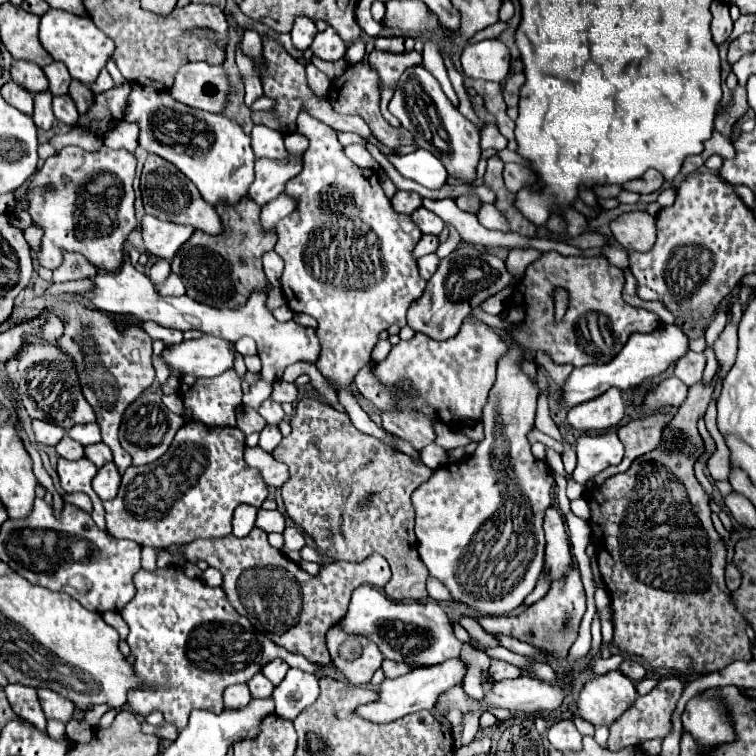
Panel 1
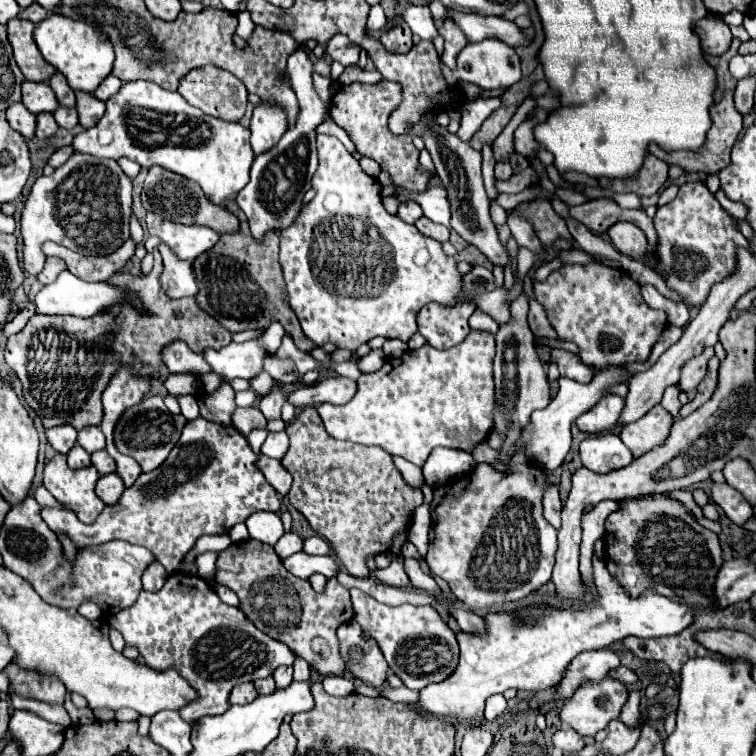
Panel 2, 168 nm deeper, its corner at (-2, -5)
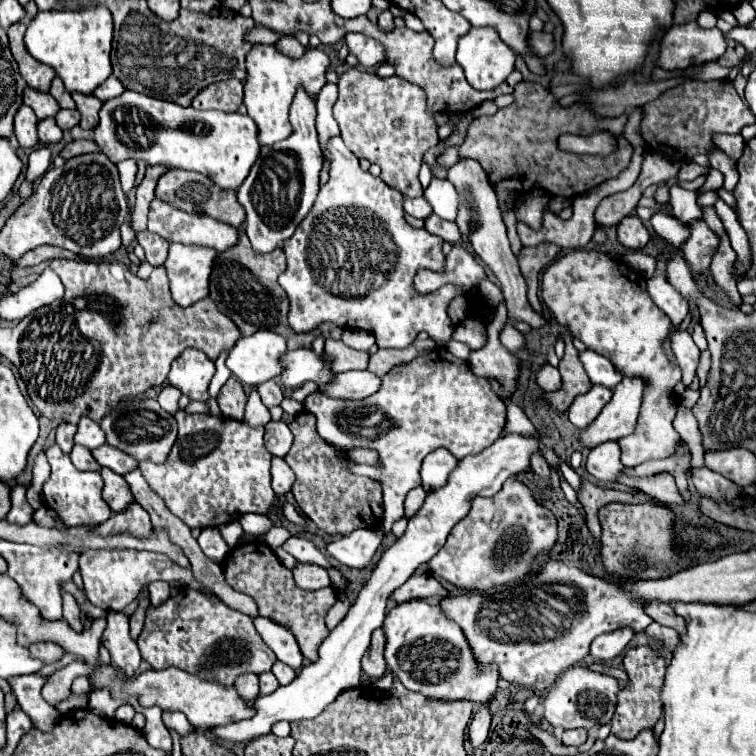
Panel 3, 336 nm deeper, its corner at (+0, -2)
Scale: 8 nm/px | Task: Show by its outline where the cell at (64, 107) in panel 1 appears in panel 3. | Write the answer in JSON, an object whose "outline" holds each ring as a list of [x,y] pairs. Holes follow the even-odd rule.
{"outline":[[[60,110],[58,116],[54,116],[54,118],[62,130],[70,130],[72,126],[76,126],[80,122],[80,112],[78,110]]]}

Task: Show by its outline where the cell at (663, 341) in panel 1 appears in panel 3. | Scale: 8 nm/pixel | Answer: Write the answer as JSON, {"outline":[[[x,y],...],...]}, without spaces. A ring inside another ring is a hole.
{"outline":[[[542,430],[530,436],[508,434],[508,436],[498,438],[490,448],[486,448],[478,456],[462,458],[458,468],[448,476],[446,486],[428,492],[422,508],[408,520],[408,528],[404,536],[398,538],[396,544],[384,552],[384,556],[380,558],[378,566],[372,572],[372,578],[360,590],[356,602],[352,604],[342,624],[338,624],[330,632],[330,636],[322,642],[318,650],[320,660],[302,668],[300,674],[288,686],[280,686],[278,690],[274,690],[274,694],[266,694],[266,696],[260,694],[252,702],[252,708],[254,708],[252,718],[238,720],[228,726],[210,728],[210,734],[220,740],[248,744],[248,740],[256,740],[260,736],[270,734],[272,726],[280,720],[294,722],[302,718],[316,718],[330,702],[334,702],[334,698],[340,692],[358,688],[360,686],[360,660],[370,644],[372,630],[380,628],[384,622],[388,596],[396,588],[400,588],[420,564],[426,564],[444,546],[450,530],[468,514],[472,498],[494,496],[510,476],[514,476],[516,472],[530,470],[532,454],[540,452],[540,442],[542,442]]]}

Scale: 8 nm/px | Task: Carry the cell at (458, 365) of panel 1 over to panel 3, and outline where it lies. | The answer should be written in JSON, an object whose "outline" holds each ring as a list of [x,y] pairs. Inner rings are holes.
{"outline":[[[434,348],[428,354],[416,356],[408,364],[394,366],[388,374],[382,376],[382,384],[374,396],[368,396],[366,400],[350,402],[350,400],[334,400],[320,392],[310,394],[306,400],[306,410],[316,416],[316,430],[318,434],[336,448],[348,450],[356,446],[364,448],[376,448],[380,454],[380,466],[354,466],[354,474],[374,478],[382,484],[384,492],[384,518],[382,518],[382,530],[388,534],[392,524],[398,522],[404,516],[404,496],[408,490],[420,486],[420,464],[432,450],[444,446],[448,448],[458,460],[478,454],[494,440],[500,438],[500,432],[506,422],[506,404],[492,392],[490,384],[476,376],[468,362],[454,358],[446,348]]]}

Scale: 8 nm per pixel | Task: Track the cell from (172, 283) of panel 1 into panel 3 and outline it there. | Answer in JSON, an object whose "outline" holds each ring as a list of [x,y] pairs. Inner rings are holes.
{"outline":[[[170,244],[166,270],[170,292],[176,304],[190,306],[208,296],[208,276],[216,252],[210,248],[192,248],[184,244]]]}

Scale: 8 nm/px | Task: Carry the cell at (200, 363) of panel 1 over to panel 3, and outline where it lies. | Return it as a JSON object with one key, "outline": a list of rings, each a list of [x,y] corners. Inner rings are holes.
{"outline":[[[262,330],[254,336],[242,336],[226,358],[226,366],[242,384],[262,384],[280,376],[280,356],[286,352],[286,340],[276,332]]]}

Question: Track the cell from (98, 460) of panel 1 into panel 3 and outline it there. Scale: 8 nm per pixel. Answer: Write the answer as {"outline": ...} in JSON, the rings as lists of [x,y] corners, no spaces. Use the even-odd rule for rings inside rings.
{"outline":[[[102,444],[100,448],[92,450],[92,456],[94,460],[100,464],[100,466],[106,466],[118,474],[124,474],[124,472],[130,472],[132,468],[138,466],[138,460],[134,460],[132,456],[128,456],[126,452],[110,446],[110,444]]]}

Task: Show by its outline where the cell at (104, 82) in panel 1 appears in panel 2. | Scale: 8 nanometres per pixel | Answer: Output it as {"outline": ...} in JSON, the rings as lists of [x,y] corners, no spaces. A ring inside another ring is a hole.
{"outline":[[[108,75],[108,77],[100,83],[100,87],[94,91],[94,97],[98,97],[100,101],[108,101],[114,93],[120,91],[120,87],[122,87],[122,81],[120,81],[118,77],[114,77],[114,75]]]}

